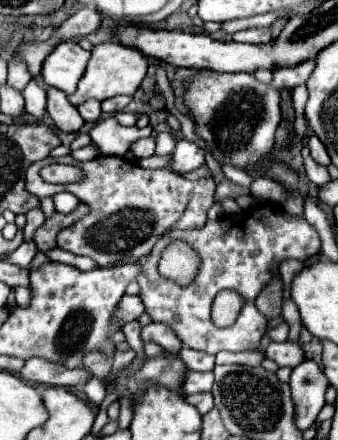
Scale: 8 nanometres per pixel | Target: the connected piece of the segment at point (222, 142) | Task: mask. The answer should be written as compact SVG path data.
M305 61L297 67L281 67L273 71L273 81L263 85L253 73L215 73L201 71L199 75L187 79L185 103L195 115L197 135L207 141L213 157L219 163L231 163L239 169L251 171L253 165L267 159L267 153L275 143L275 129L281 123L279 91L283 87L303 85L311 75L315 61Z

